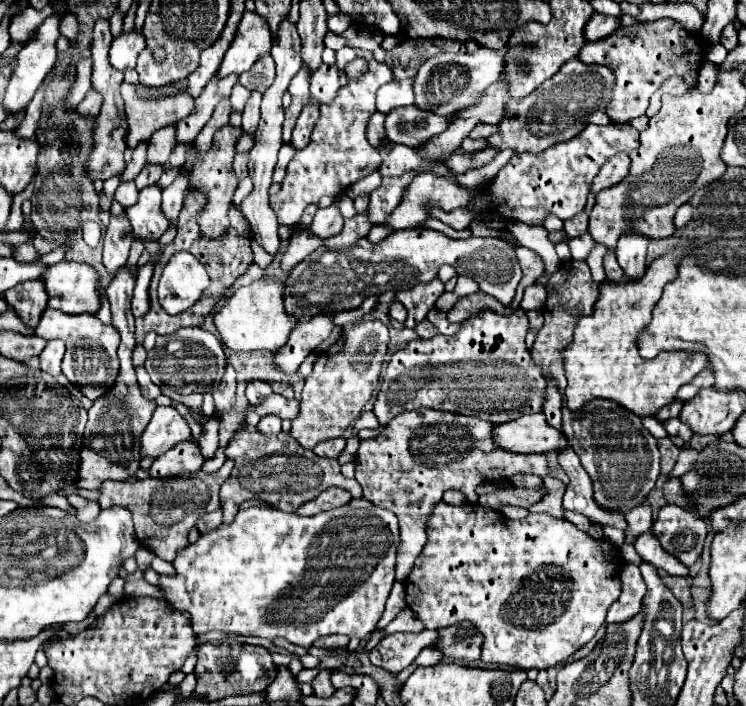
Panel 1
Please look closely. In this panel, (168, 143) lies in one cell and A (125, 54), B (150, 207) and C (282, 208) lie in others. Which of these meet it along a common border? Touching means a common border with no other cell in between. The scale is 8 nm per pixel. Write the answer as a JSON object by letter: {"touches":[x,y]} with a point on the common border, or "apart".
{"A":"apart","B":"apart","C":"apart"}

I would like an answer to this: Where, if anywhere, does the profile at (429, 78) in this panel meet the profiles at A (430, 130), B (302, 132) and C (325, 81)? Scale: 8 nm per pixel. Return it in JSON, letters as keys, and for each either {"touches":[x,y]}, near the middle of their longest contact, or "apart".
{"A":{"touches":[432,111]},"B":"apart","C":"apart"}

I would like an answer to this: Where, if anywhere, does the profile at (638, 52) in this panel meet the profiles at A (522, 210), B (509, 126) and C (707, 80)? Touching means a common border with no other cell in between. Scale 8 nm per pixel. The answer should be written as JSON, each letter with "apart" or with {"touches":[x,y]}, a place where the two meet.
{"A":{"touches":[620,124]},"B":{"touches":[614,83]},"C":{"touches":[697,72]}}

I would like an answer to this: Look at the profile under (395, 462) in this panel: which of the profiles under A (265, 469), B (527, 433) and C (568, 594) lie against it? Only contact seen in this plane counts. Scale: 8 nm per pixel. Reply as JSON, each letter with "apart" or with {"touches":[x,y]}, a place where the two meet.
{"A":{"touches":[360,485]},"B":{"touches":[512,449]},"C":{"touches":[425,542]}}

